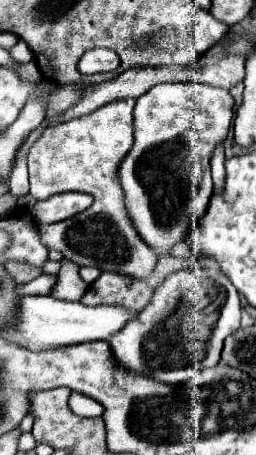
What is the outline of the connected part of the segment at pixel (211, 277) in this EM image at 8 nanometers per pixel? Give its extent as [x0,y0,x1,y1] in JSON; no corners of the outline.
[109,268,239,386]

